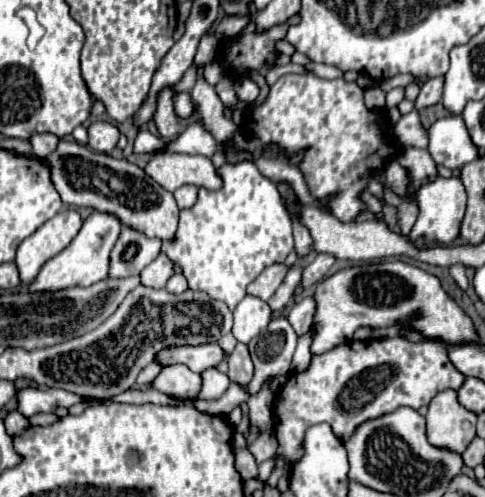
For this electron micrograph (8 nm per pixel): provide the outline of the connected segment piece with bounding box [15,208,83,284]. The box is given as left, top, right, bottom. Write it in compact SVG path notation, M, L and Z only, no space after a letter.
M63 210L55 218L47 220L39 230L21 242L17 248L15 264L19 268L21 282L29 284L39 274L41 266L59 254L77 236L83 220L75 210Z

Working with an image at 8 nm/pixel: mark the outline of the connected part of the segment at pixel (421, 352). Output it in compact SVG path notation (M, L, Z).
M389 338L389 340L363 340L363 342L353 340L349 344L337 346L321 356L313 356L311 366L305 372L299 372L299 374L291 372L287 384L277 394L275 414L277 418L281 418L281 424L277 424L275 428L275 436L279 440L277 454L285 456L285 462L289 468L303 454L303 436L309 426L327 422L337 434L337 438L347 440L361 422L383 416L401 406L419 410L421 406L427 406L437 392L447 388L459 390L463 382L465 382L465 376L449 362L445 348L439 342L427 340L421 344L415 344L403 338Z

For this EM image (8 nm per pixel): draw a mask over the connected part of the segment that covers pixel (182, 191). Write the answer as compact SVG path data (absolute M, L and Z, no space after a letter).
M181 186L173 192L179 210L185 210L185 208L193 206L193 202L197 202L197 190L199 190L197 186Z

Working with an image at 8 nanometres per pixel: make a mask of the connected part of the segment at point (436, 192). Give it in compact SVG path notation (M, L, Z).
M437 178L431 184L425 184L417 190L417 202L419 202L419 218L411 230L411 238L423 238L425 244L451 244L459 235L461 218L465 216L467 196L465 188L461 186L459 178Z

